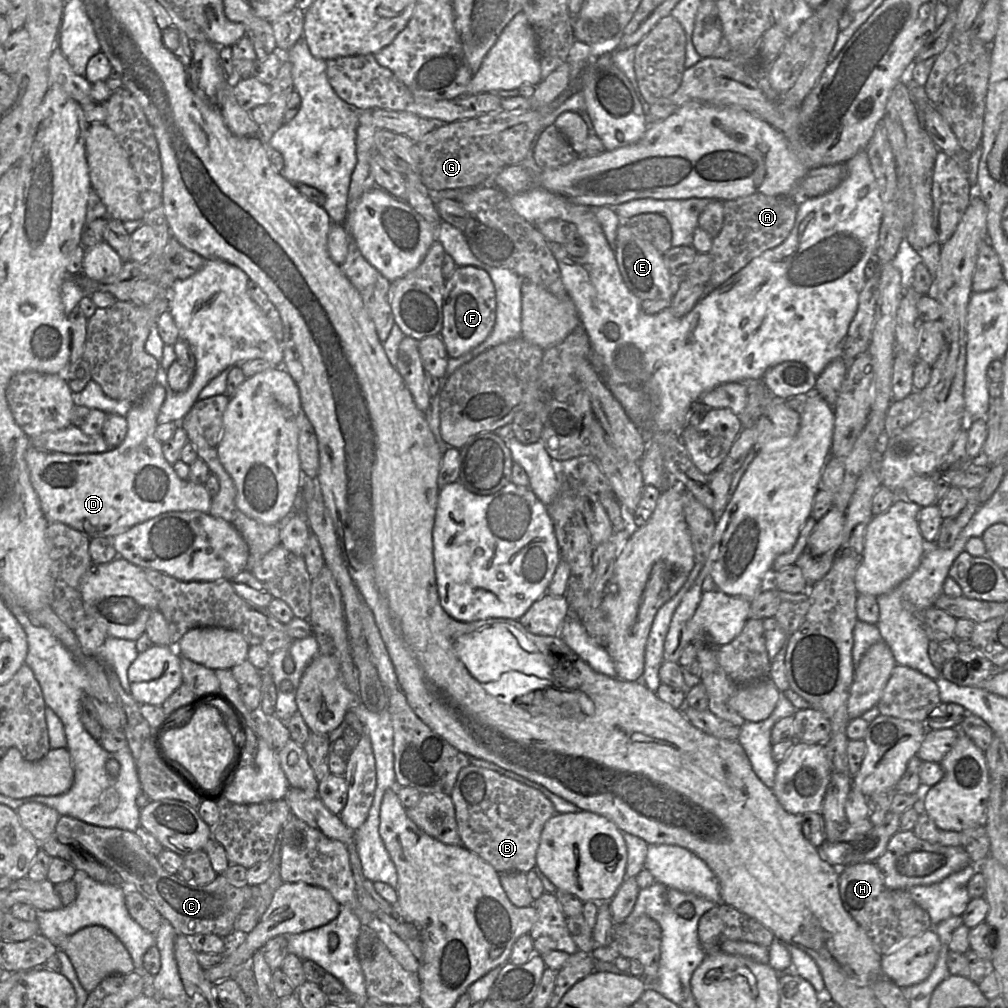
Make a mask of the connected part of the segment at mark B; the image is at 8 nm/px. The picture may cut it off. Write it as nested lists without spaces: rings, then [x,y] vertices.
[[[474,765],[462,768],[450,794],[455,807],[457,829],[462,846],[490,864],[495,871],[527,873],[536,867],[536,853],[545,823],[556,814],[551,801],[532,787]]]

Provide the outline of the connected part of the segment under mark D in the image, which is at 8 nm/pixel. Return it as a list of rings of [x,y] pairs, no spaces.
[[[155,384],[128,412],[128,432],[122,444],[106,452],[66,454],[30,445],[25,460],[49,523],[64,523],[90,539],[113,538],[166,512],[209,512],[212,497],[205,485],[181,479],[166,461],[163,443],[155,436],[157,416],[165,398],[166,389]]]

